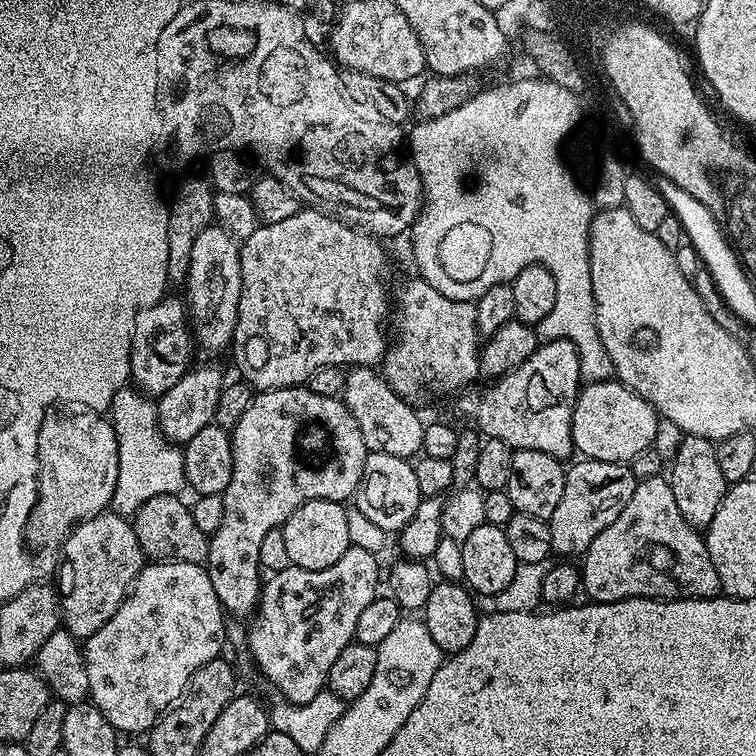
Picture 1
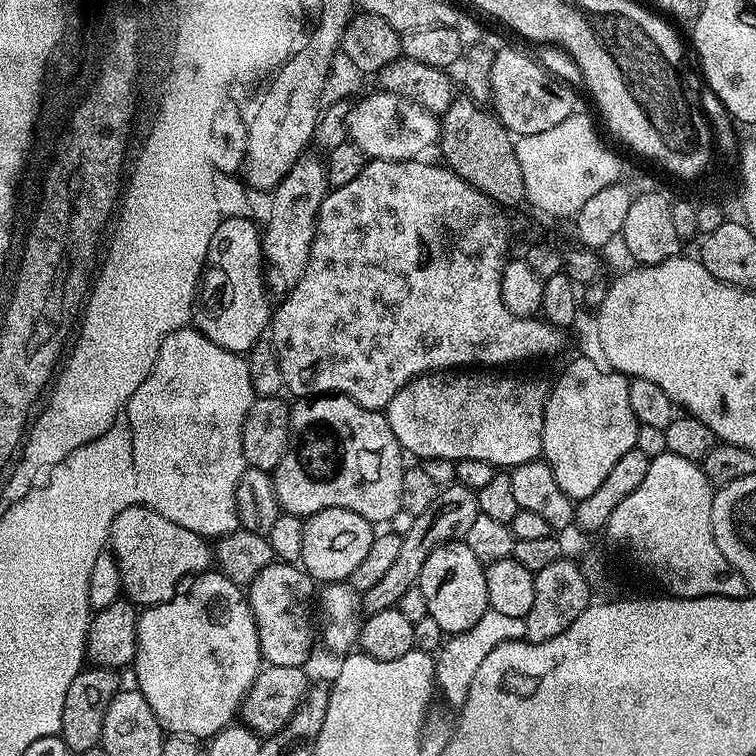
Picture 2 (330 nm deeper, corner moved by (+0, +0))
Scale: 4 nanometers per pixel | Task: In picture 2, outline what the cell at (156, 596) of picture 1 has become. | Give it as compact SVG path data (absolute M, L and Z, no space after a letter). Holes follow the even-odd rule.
M219 570L200 573L171 600L145 607L136 617L135 687L146 698L165 733L189 738L217 736L233 723L261 667L258 632L245 589Z

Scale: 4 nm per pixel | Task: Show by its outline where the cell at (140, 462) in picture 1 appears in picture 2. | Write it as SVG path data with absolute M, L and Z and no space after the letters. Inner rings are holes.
M195 326L174 330L160 343L154 366L150 374L142 382L138 393L140 400L140 416L132 414L129 418L130 434L132 435L132 453L134 454L134 470L136 471L136 491L143 507L162 514L162 518L170 518L177 526L186 526L186 530L194 530L194 534L205 538L219 538L241 529L238 510L236 509L236 491L238 480L245 470L242 454L242 426L246 422L246 414L250 414L250 406L257 400L254 386L251 385L251 372L248 361L241 353L222 350L222 346L214 346L210 338L201 334Z

